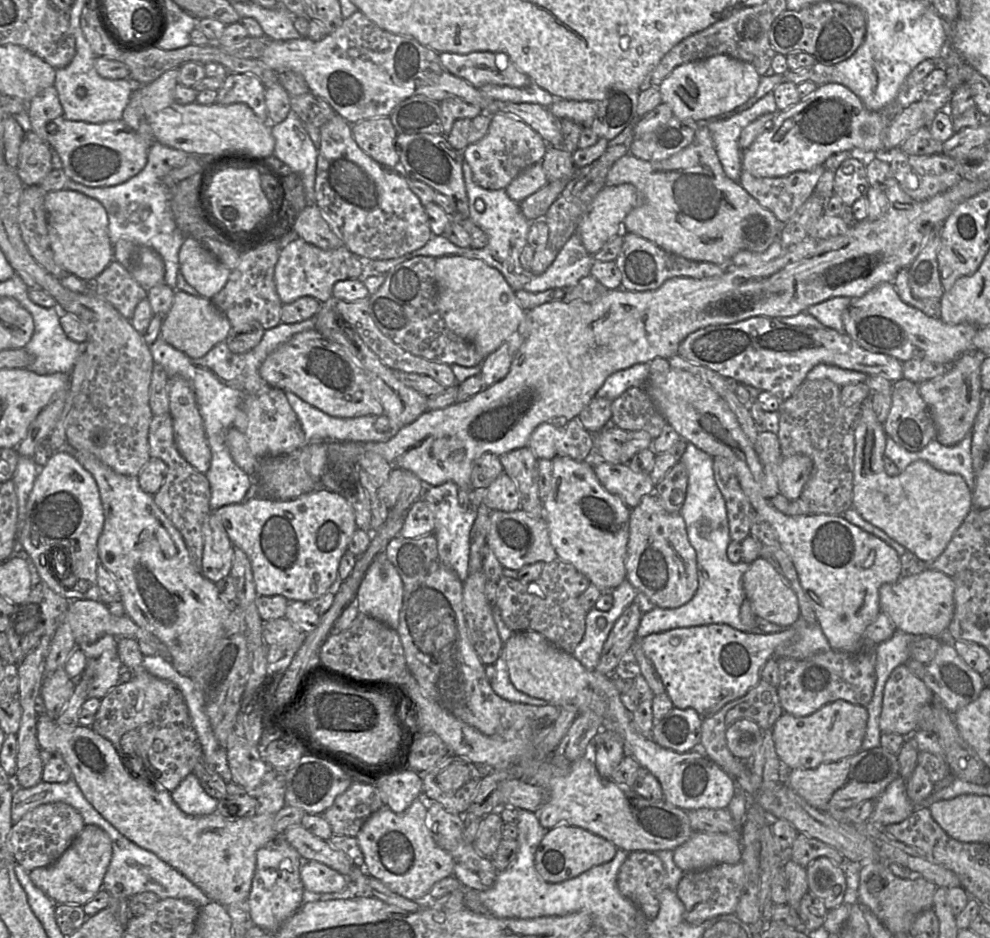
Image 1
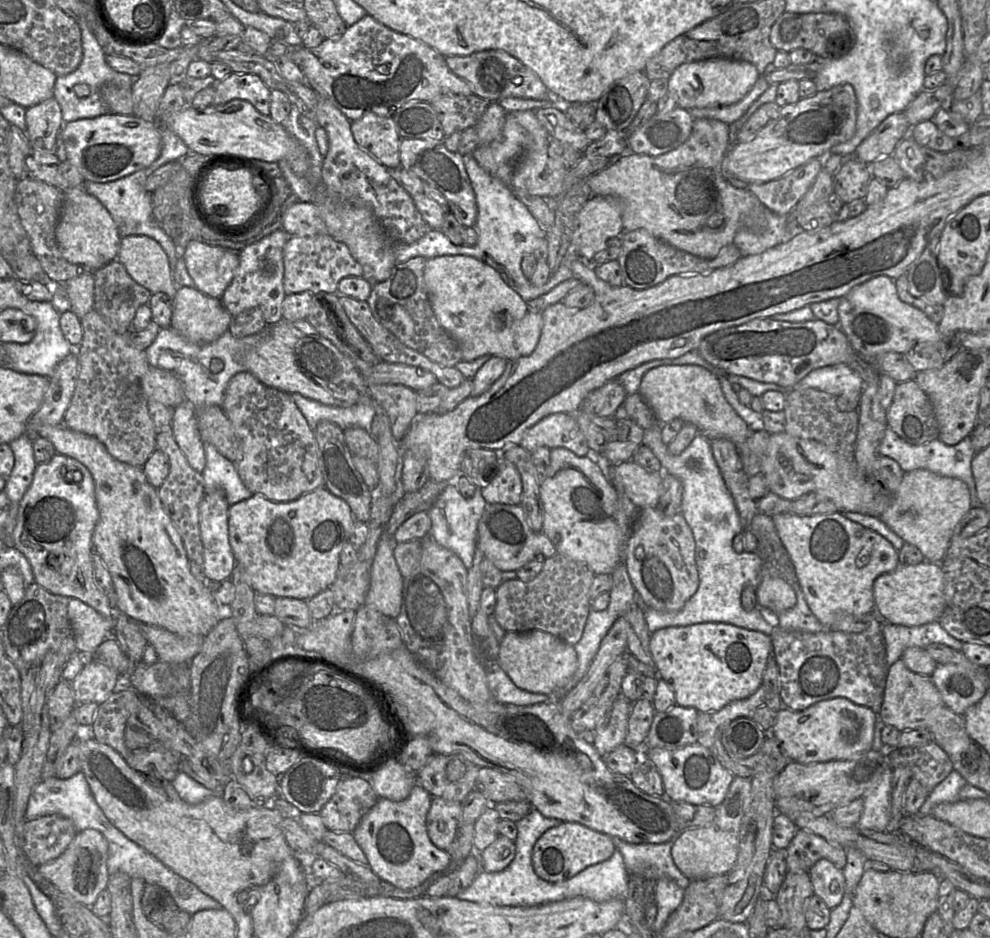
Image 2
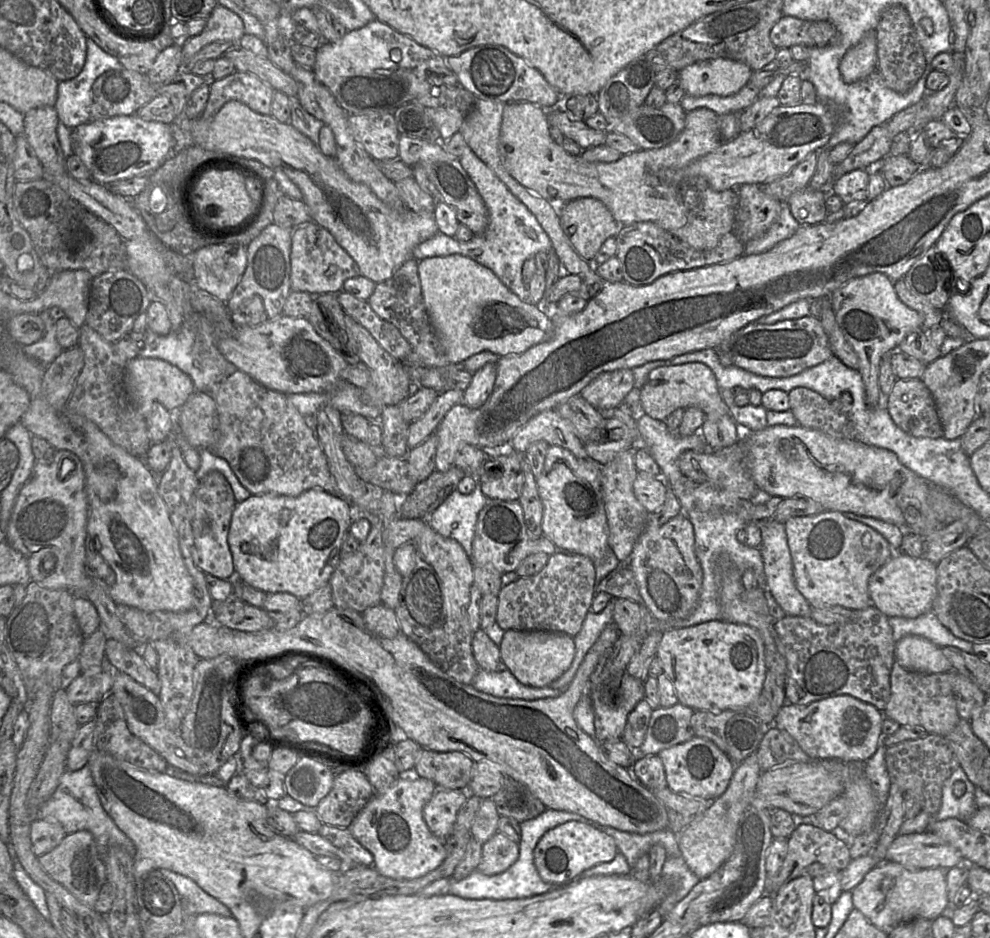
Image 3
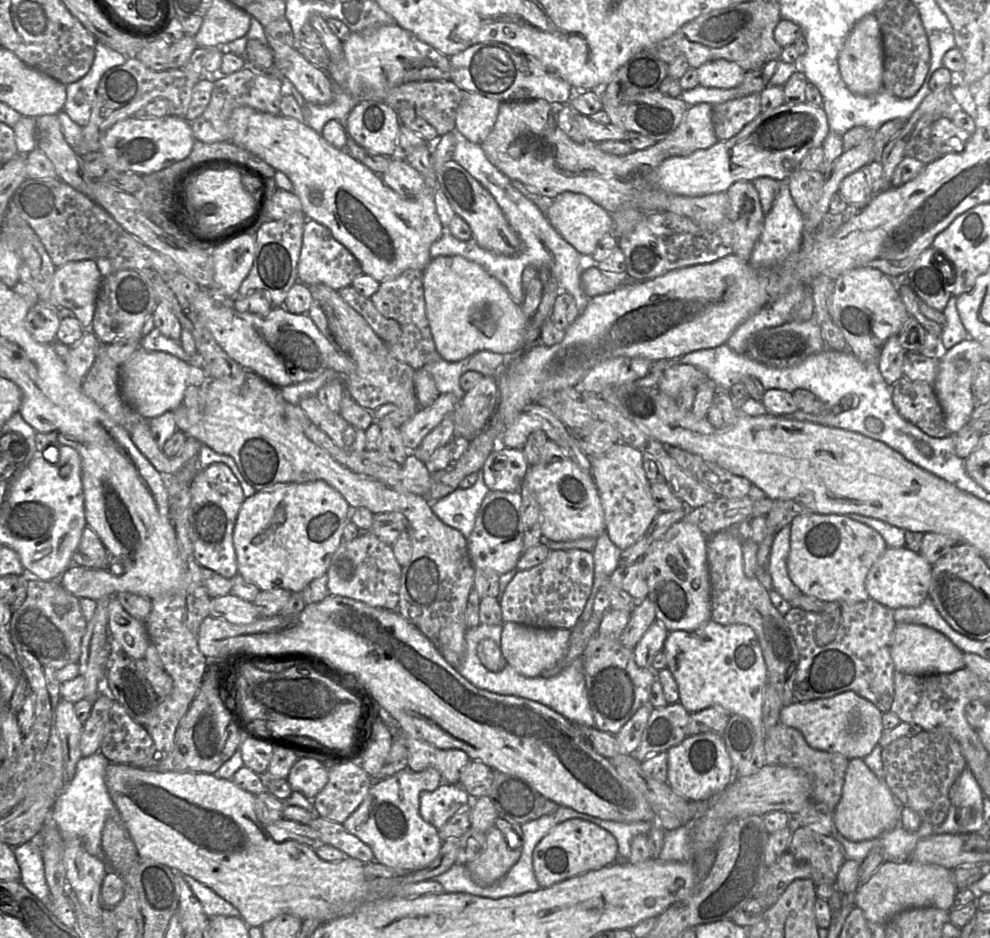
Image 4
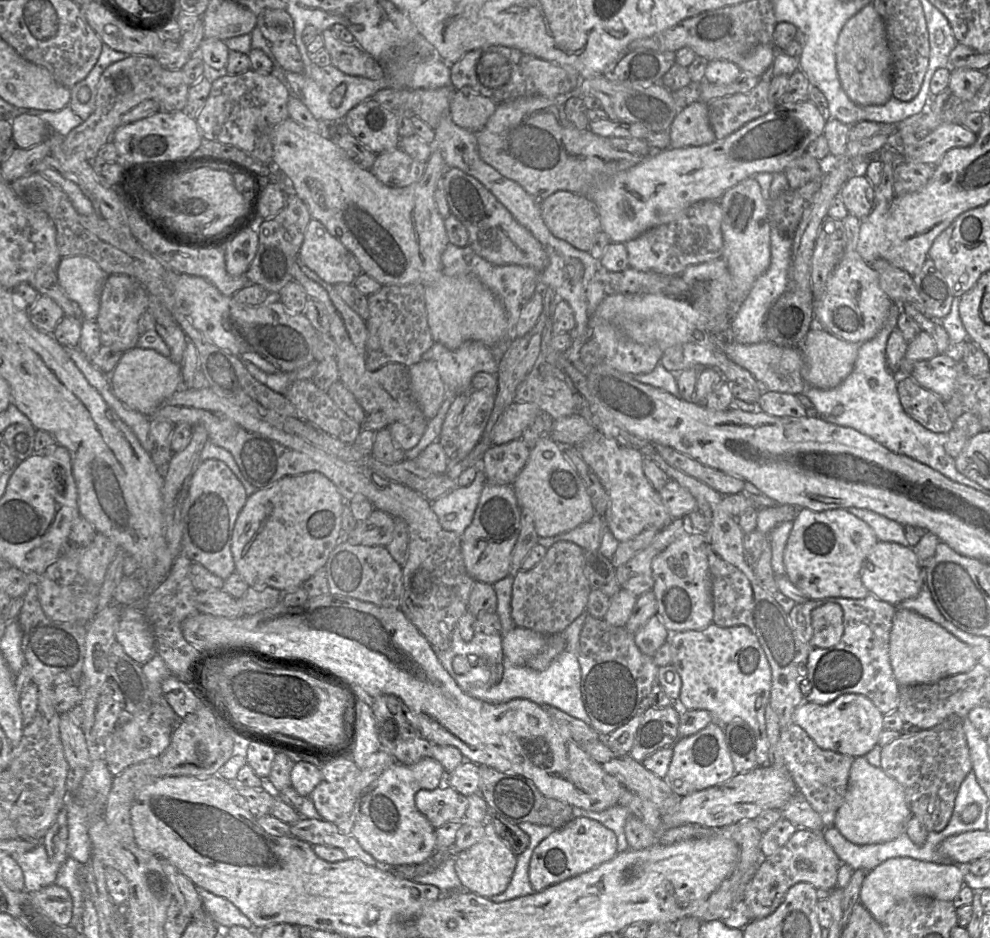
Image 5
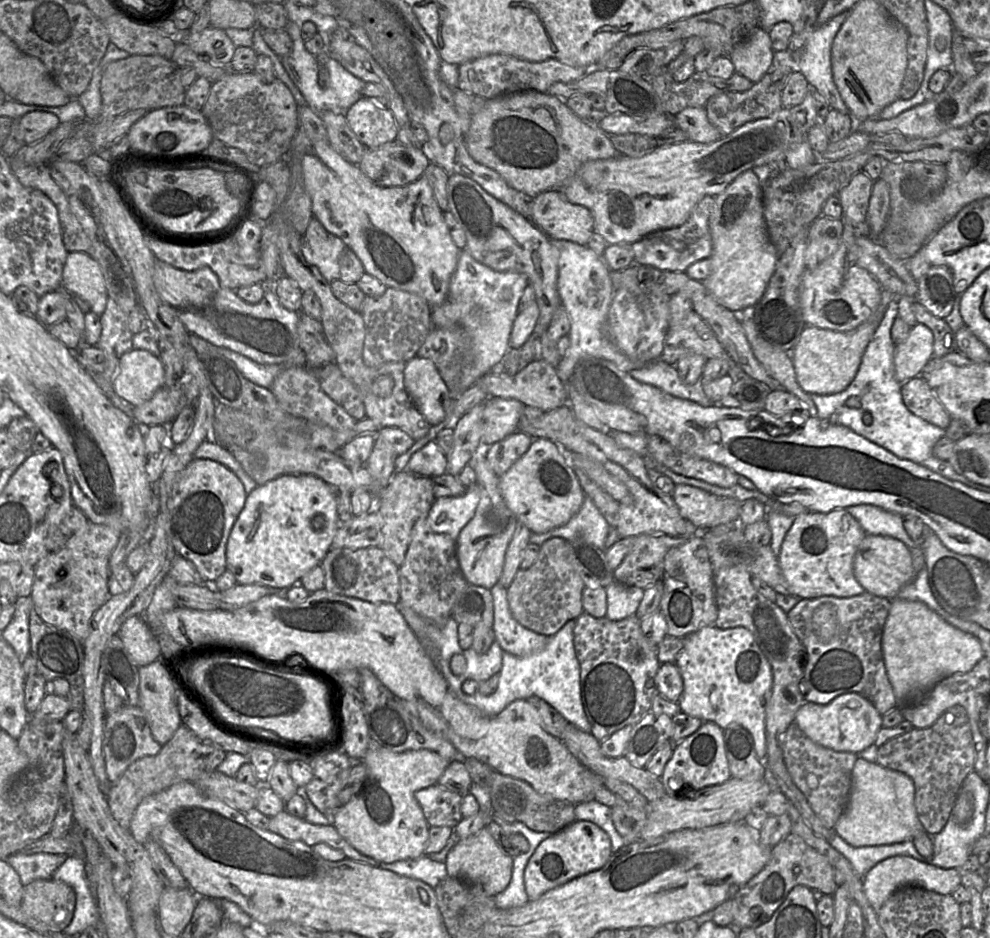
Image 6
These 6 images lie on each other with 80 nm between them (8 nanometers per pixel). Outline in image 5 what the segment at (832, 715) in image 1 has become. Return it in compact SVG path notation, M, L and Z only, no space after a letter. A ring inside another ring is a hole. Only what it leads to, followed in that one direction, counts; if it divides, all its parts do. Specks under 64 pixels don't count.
M843 694L825 705L803 702L792 714L791 723L802 728L814 743L823 750L863 757L874 746L883 728L883 714L865 696Z

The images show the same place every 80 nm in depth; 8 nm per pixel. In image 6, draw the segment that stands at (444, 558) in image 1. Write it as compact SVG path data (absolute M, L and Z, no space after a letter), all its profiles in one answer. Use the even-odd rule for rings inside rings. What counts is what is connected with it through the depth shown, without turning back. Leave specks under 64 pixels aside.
M476 483L467 487L461 496L435 499L427 516L431 530L447 534L456 540L462 528L473 518L480 500L480 490Z

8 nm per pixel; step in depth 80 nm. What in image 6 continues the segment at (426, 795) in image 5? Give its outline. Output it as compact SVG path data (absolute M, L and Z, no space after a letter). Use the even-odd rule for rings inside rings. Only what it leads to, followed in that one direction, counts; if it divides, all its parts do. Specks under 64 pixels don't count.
M436 784L418 790L415 793L415 798L418 804L420 805L423 814L425 816L425 819L427 823L430 825L430 827L447 826L447 827L452 827L455 832L455 827L463 818L461 813L461 803L463 795L456 792L452 792Z

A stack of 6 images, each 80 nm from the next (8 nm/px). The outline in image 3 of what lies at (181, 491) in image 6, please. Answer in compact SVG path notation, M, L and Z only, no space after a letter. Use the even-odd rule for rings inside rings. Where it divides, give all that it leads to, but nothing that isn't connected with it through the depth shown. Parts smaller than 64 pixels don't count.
M211 471L200 480L194 494L194 562L204 574L223 580L233 580L236 576L232 553L228 543L232 514L236 506L233 490L219 471Z

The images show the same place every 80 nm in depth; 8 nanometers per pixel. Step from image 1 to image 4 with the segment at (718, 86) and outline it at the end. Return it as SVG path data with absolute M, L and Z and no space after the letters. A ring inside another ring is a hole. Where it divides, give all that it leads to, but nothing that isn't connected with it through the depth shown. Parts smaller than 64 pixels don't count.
M717 59L696 68L699 85L706 88L738 87L746 71L735 62Z

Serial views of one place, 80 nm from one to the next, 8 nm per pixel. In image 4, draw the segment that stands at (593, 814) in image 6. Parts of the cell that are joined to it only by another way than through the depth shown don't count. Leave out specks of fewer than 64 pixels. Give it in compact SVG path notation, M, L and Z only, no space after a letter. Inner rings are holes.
M575 811L575 813L576 813L576 814L582 814L582 815L589 816L589 820L590 820L590 822L591 822L591 823L594 823L594 824L596 824L596 825L600 826L601 828L603 828L603 829L605 829L605 830L607 830L608 832L610 832L610 833L611 833L611 834L612 834L612 835L616 838L616 840L617 840L619 857L620 857L620 858L622 858L622 860L623 860L623 861L628 861L628 859L629 859L629 857L630 857L630 852L631 852L631 842L632 842L633 838L634 838L635 836L639 835L639 834L647 835L647 834L648 834L648 832L651 830L651 827L652 827L652 822L622 823L622 822L615 822L615 821L603 820L603 819L600 819L600 818L597 818L597 817L594 817L594 816L590 816L590 815L588 815L588 814L581 813L581 812L577 812L577 811Z

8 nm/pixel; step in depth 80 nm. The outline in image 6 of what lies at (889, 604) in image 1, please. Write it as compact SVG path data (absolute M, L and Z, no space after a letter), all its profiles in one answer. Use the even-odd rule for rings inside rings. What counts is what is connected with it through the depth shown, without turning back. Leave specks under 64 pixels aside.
M866 534L855 553L853 570L866 592L889 600L896 598L914 577L911 550L900 540L889 536Z

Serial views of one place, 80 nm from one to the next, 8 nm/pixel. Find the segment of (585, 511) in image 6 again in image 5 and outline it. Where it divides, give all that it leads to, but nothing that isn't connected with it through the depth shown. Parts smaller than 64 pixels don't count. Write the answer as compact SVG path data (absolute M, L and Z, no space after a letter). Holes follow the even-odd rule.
M595 513L588 522L585 522L568 532L553 537L539 537L538 545L548 549L556 542L568 541L577 544L585 550L597 551L601 544L603 525L603 518Z

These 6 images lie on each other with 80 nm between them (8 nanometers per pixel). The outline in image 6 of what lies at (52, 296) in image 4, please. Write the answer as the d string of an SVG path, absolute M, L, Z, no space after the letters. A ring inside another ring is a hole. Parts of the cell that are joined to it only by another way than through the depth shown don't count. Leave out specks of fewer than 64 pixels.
M68 252L63 267L62 285L78 295L90 306L90 311L100 316L108 300L101 268L87 253Z

